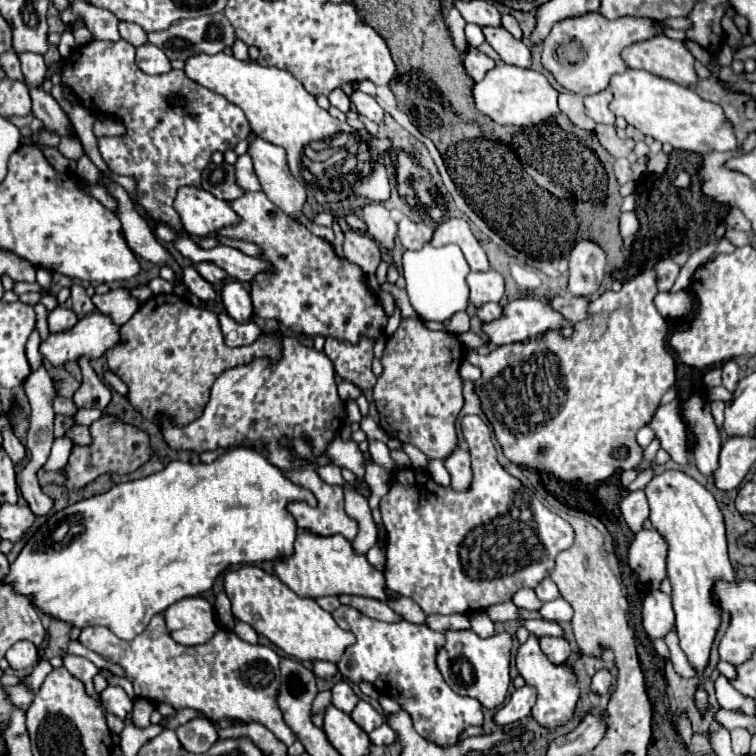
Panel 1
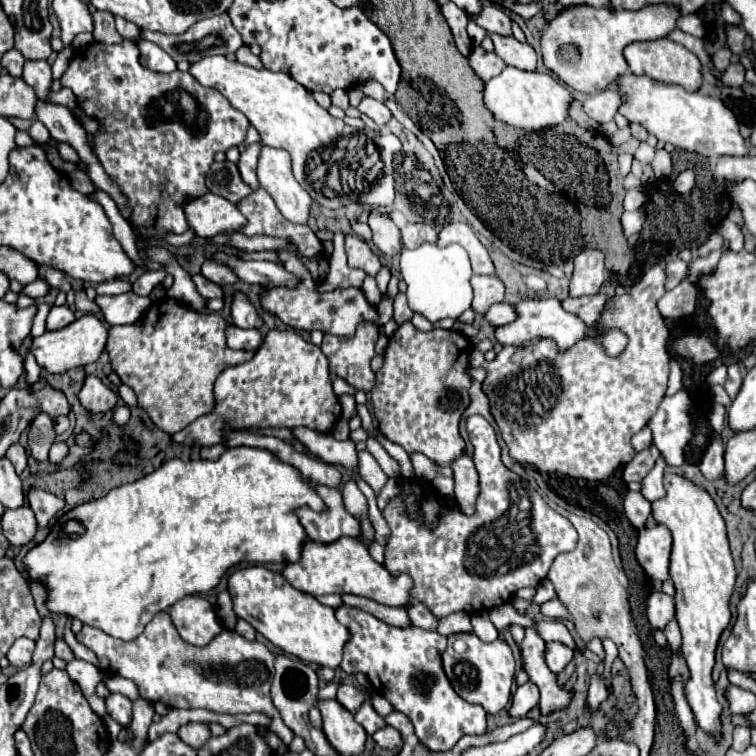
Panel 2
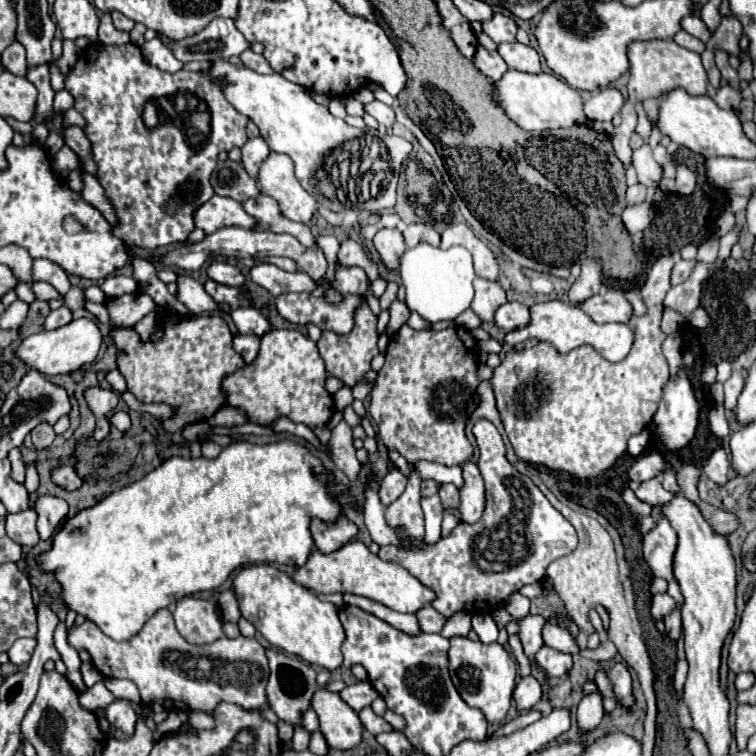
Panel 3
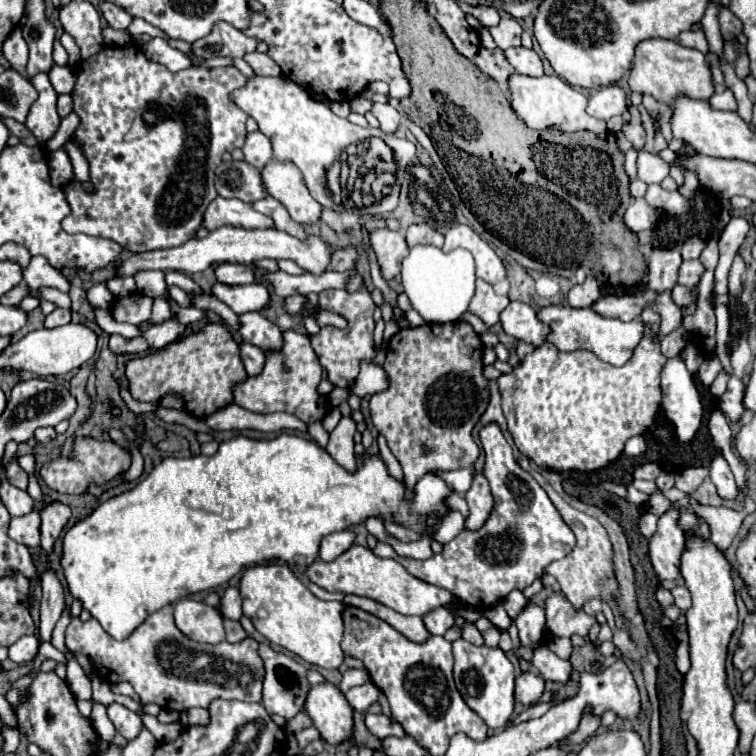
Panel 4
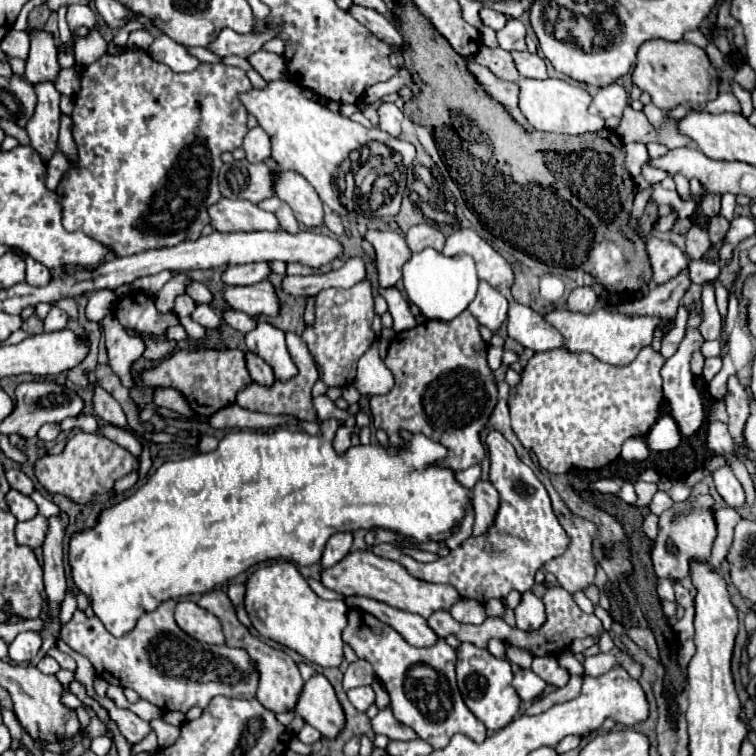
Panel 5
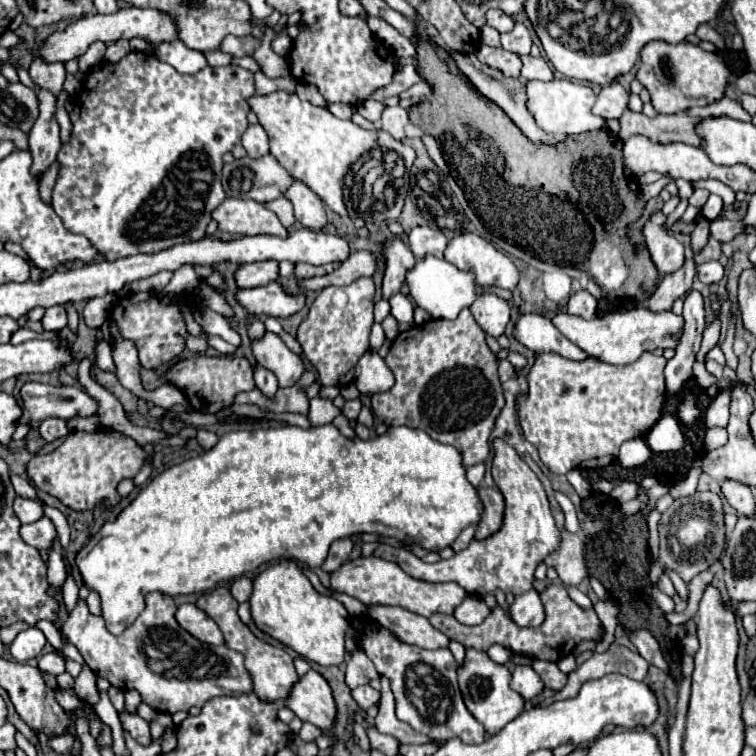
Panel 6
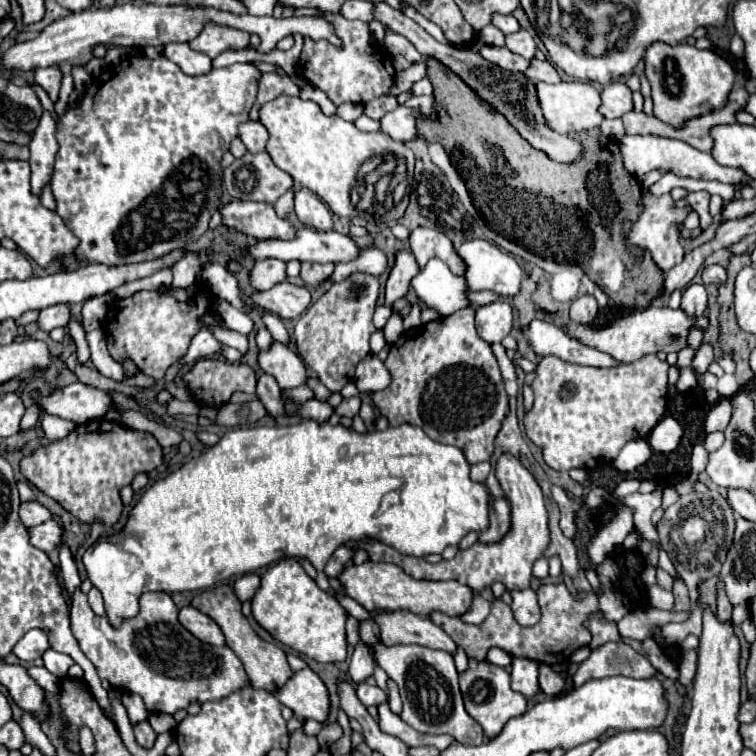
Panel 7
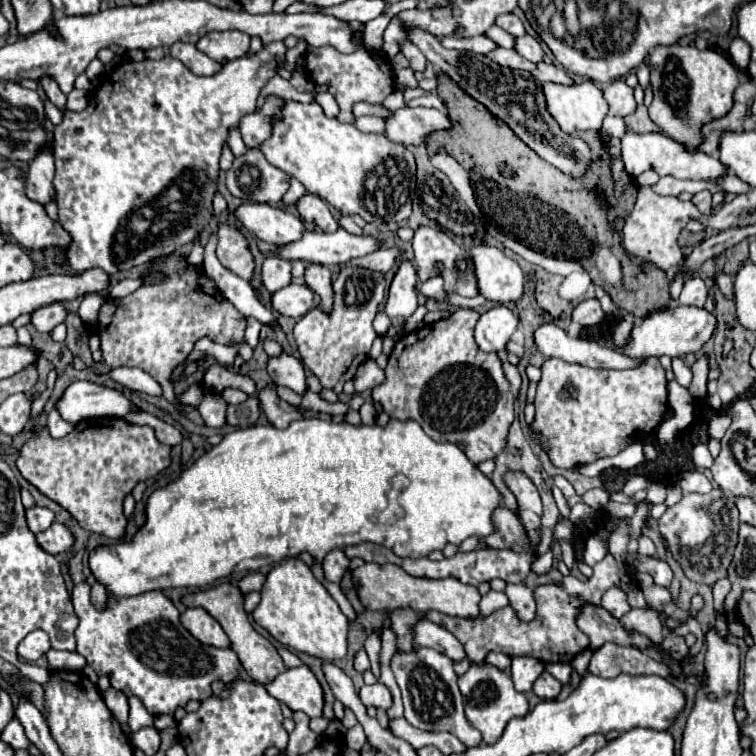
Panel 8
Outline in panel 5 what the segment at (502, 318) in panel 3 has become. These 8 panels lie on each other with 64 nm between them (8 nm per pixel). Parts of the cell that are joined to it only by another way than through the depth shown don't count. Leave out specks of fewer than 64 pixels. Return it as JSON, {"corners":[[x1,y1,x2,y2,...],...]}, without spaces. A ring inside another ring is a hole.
{"corners":[[508,293,508,336,520,342,526,348,532,348,534,352,540,350,550,350,550,348,560,348,562,346,562,336,556,332,554,326,550,326,538,312,532,308,518,304]]}

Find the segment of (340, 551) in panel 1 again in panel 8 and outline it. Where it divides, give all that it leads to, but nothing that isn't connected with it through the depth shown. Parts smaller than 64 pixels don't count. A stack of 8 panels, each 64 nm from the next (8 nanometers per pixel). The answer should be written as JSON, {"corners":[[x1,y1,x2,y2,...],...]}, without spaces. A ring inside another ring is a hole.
{"corners":[[364,564,350,572,350,580,366,610,392,612,396,608,412,608,414,612,420,612,420,614,438,610,442,614,460,616,460,618,478,616,478,600,480,600,478,590,474,586,462,584,456,578,442,578,442,580,414,578,396,564]]}

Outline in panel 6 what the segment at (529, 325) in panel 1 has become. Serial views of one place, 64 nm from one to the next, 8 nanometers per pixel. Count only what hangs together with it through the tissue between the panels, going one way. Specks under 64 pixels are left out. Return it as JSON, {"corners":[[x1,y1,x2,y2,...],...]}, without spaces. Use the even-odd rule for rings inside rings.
{"corners":[[644,306,632,308,632,310,618,310,618,312,606,312,598,314,592,320,584,320,580,316,572,316,568,312,558,312,552,318,552,324,568,338,572,340,580,350,588,352,590,356,608,362,608,364,632,364,634,360,640,358,642,352,646,350,656,350,656,348,676,348,684,318,676,316,674,312,660,312,652,314]]}

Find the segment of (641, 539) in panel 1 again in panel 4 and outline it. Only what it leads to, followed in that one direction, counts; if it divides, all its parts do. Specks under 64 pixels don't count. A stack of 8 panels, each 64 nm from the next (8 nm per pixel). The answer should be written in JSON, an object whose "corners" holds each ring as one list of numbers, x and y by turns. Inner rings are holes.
{"corners":[[678,508,664,512,658,520,656,534,648,540,648,556,658,578,676,580,680,576,680,554,684,548,684,532,676,526]]}

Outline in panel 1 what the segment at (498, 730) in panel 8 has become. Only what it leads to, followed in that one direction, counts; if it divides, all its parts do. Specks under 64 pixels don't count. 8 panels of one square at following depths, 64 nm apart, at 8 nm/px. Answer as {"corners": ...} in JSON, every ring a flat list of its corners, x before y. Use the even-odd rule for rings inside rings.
{"corners":[[448,630,444,632,446,644,436,654,436,666,444,676,446,684,462,696,476,698,482,706,494,710,502,706,510,684,510,648,512,636,508,632,480,638,472,630]]}

